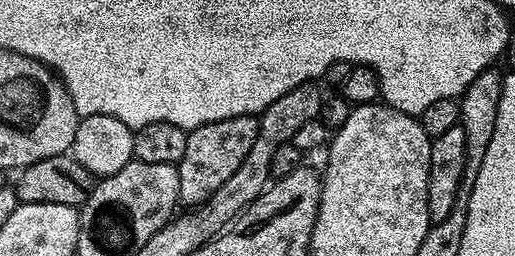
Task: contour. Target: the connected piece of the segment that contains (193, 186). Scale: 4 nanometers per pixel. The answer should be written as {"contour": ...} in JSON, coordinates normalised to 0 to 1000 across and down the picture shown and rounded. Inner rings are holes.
{"contour":[[[489,453],[464,461],[433,461],[433,477],[402,477],[394,492],[373,504],[363,527],[363,586],[355,586],[355,617],[344,641],[348,680],[348,785],[359,805],[396,797],[456,664],[480,617],[491,547],[503,512],[503,484]]]}

